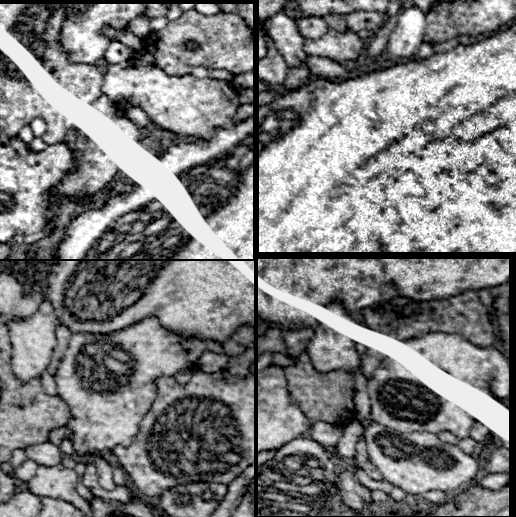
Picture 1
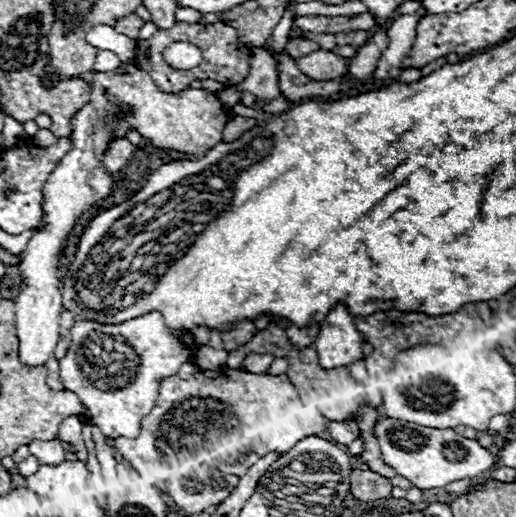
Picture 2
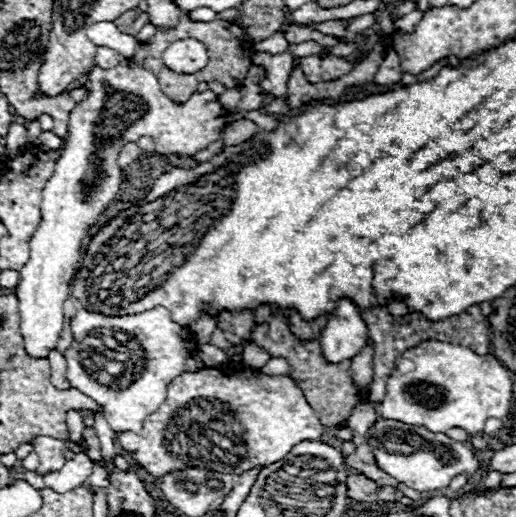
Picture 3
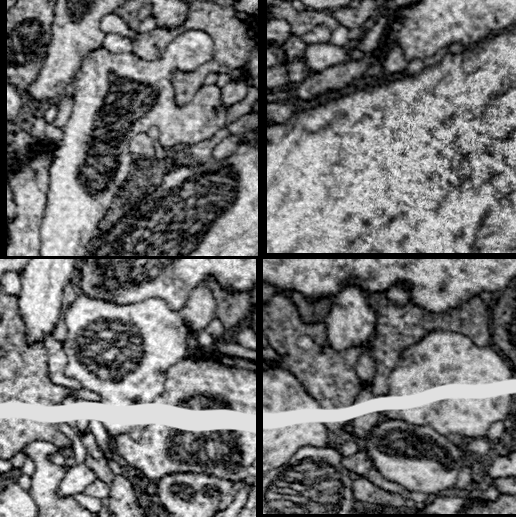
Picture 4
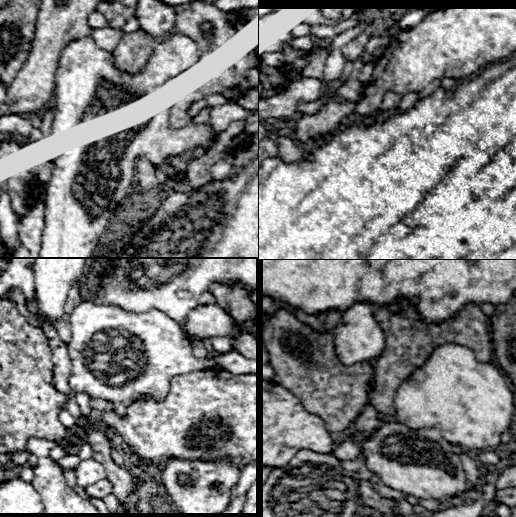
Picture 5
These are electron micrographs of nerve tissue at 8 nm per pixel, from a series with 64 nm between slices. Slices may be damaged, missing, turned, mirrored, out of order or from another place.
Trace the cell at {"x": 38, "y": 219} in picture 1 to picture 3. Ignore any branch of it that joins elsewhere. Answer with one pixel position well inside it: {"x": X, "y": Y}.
{"x": 18, "y": 195}

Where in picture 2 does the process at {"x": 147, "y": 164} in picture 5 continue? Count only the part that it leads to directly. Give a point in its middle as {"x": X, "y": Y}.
{"x": 120, "y": 150}

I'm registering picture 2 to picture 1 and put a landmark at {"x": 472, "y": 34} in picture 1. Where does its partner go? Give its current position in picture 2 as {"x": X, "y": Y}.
{"x": 463, "y": 49}

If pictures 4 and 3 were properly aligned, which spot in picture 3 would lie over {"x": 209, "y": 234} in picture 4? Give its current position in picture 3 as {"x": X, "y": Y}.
{"x": 202, "y": 246}

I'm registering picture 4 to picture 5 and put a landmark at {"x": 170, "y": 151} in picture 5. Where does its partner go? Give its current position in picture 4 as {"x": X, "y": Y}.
{"x": 173, "y": 136}

